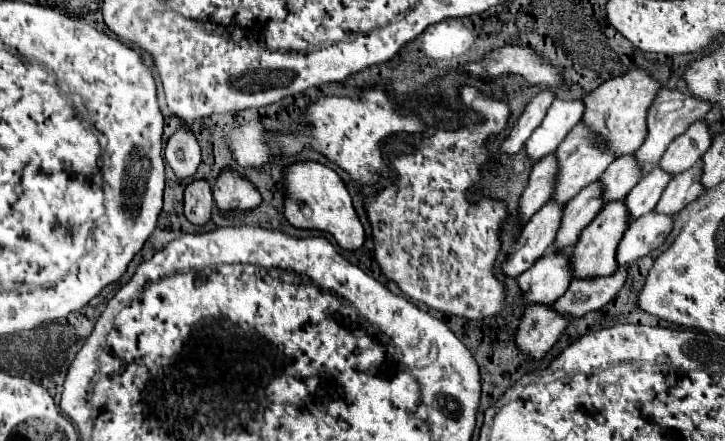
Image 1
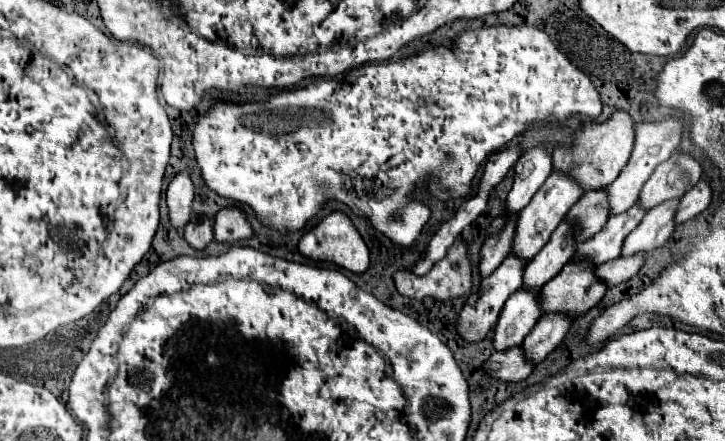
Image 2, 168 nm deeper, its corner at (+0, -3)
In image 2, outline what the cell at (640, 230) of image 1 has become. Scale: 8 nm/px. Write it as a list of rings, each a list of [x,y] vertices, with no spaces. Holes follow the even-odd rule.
[[[634,253],[628,257],[616,257],[612,261],[606,261],[598,267],[598,273],[602,273],[602,277],[606,277],[606,283],[618,285],[622,281],[628,281],[630,277],[634,277],[638,273],[638,269],[644,265],[648,253]]]

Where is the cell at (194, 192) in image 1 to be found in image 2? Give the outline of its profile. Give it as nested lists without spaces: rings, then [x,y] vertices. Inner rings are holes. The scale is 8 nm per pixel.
[[[196,217],[194,221],[186,223],[186,227],[184,227],[184,239],[192,247],[196,247],[196,249],[204,249],[214,239],[210,219],[208,217]]]

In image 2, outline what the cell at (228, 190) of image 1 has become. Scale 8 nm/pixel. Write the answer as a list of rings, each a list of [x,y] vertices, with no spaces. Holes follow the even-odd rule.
[[[224,207],[214,219],[214,237],[218,241],[242,241],[252,237],[248,215],[240,207]]]

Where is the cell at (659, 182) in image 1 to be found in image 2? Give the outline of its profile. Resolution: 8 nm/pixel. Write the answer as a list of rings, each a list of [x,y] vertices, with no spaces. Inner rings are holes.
[[[636,201],[628,211],[610,217],[600,233],[596,233],[590,241],[578,245],[578,255],[574,255],[574,259],[590,257],[596,265],[602,265],[618,257],[622,253],[622,243],[626,235],[632,229],[636,229],[636,225],[642,221],[644,215],[646,215],[646,207],[642,207],[642,203]]]

